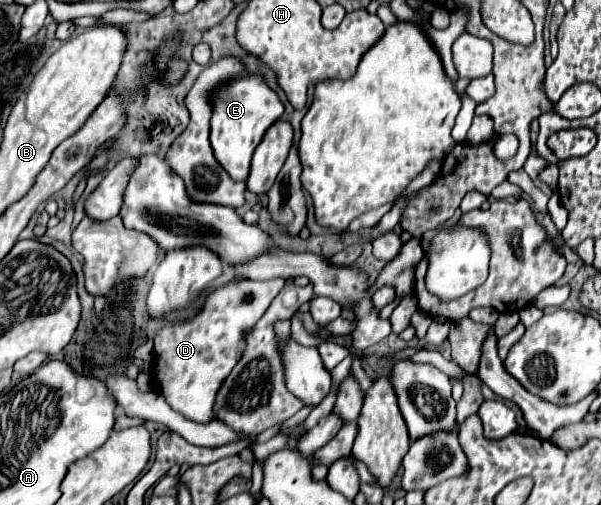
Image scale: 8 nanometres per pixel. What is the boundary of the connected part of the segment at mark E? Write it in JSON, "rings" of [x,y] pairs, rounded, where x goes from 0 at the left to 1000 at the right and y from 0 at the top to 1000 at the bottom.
{"rings":[[[404,150],[368,174],[354,190],[354,234],[351,234],[351,285],[361,321],[378,337],[378,345],[398,360],[411,356],[418,309],[424,289],[434,281],[441,257],[464,238],[471,226],[471,206],[464,190],[444,174],[434,150]]]}

